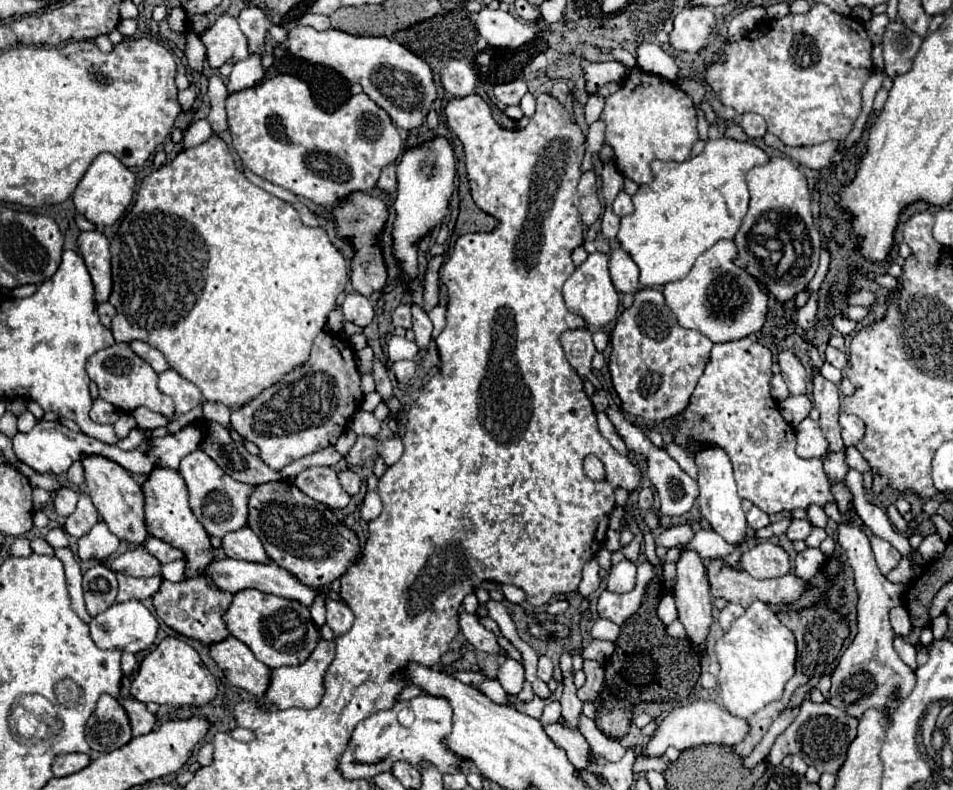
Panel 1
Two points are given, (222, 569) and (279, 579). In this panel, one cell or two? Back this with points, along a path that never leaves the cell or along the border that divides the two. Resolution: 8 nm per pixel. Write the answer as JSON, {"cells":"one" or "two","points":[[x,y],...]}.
{"cells":"one","points":[[251,573]]}

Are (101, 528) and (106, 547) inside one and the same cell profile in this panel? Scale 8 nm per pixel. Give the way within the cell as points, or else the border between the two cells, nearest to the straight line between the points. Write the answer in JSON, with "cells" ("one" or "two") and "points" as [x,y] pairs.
{"cells":"one","points":[[101,539]]}

